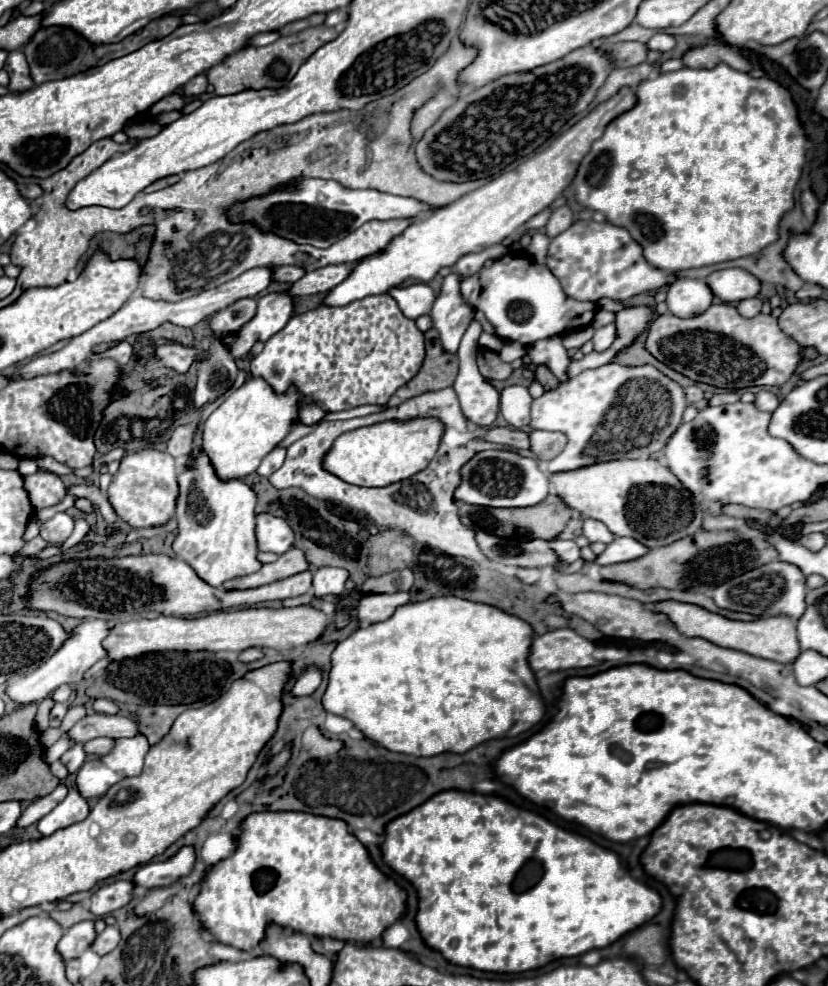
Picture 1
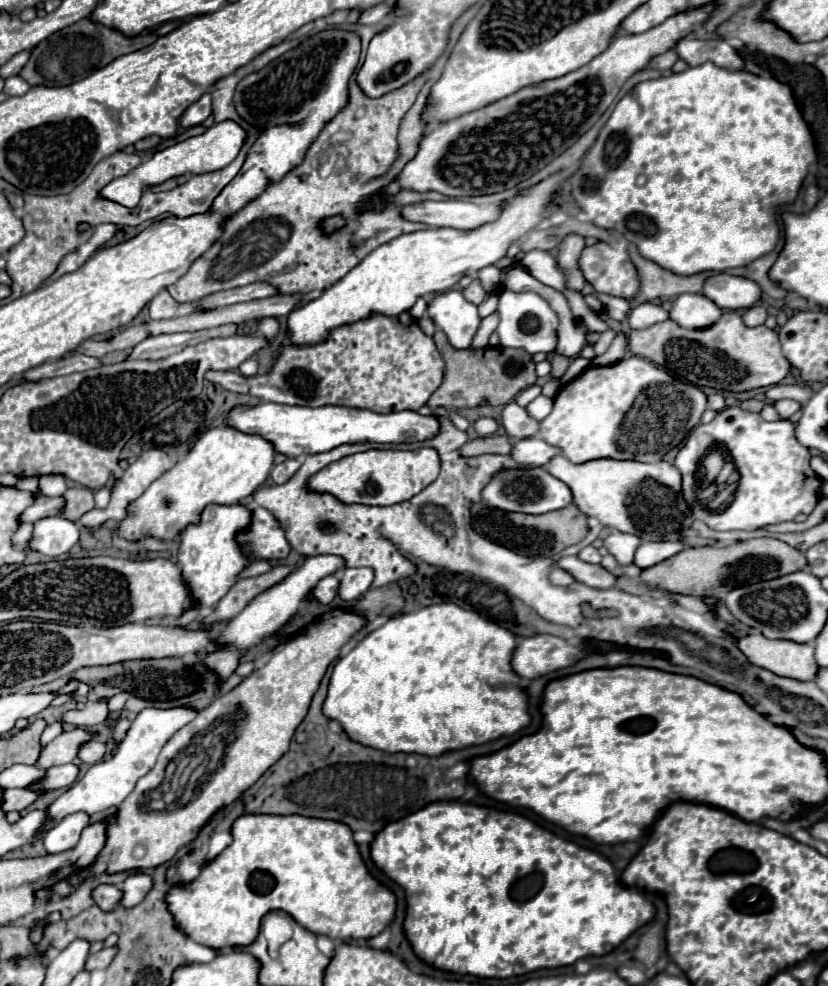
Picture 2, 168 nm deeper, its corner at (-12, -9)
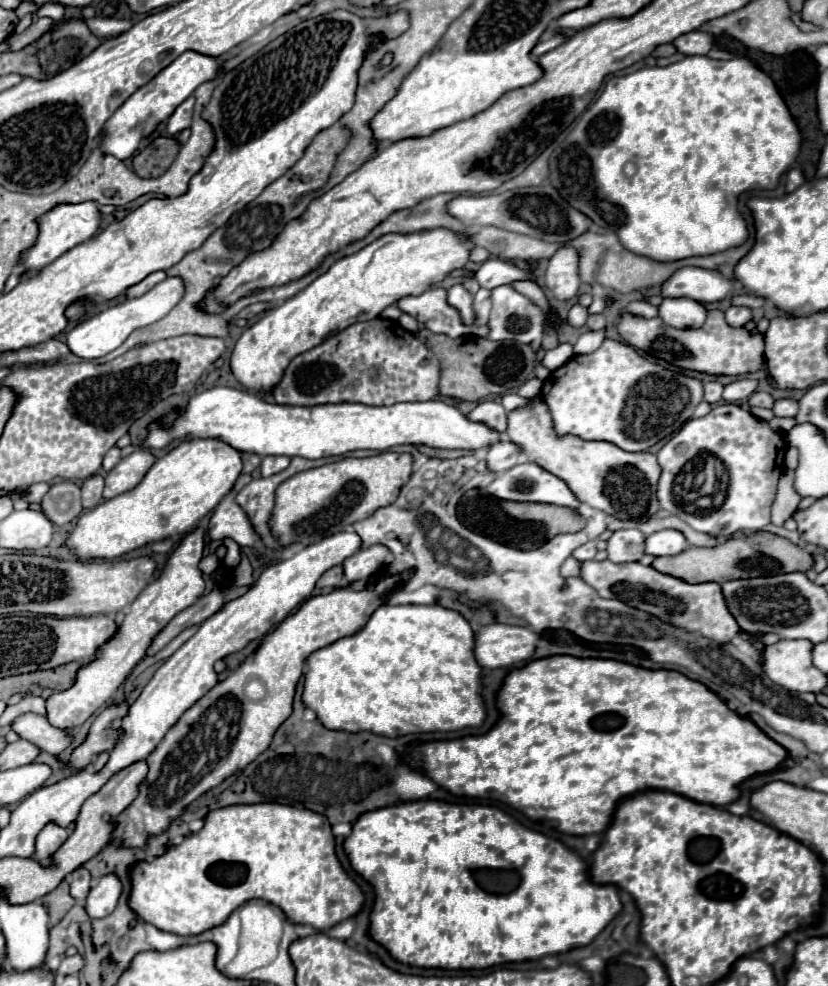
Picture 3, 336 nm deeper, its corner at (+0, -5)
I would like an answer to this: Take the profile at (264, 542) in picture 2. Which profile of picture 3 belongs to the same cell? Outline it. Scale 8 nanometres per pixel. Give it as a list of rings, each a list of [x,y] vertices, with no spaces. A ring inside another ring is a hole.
[[[242,474],[235,483],[235,487],[225,497],[223,501],[215,507],[215,513],[209,521],[207,535],[215,541],[223,539],[233,539],[239,543],[239,547],[255,547],[261,537],[253,531],[253,525],[249,523],[249,517],[245,511],[241,511],[239,503],[235,501],[237,493],[252,480],[251,475]]]

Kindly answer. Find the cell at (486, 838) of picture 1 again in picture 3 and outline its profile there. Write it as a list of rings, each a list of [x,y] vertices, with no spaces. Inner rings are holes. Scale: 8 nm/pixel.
[[[419,799],[419,801],[405,801],[393,807],[383,807],[377,811],[369,811],[361,815],[353,823],[353,833],[345,839],[345,851],[353,869],[367,879],[377,893],[373,913],[371,913],[371,937],[381,943],[393,959],[415,965],[415,967],[435,967],[435,969],[489,969],[503,963],[517,963],[517,961],[531,961],[543,959],[547,955],[557,955],[571,951],[575,947],[589,945],[623,909],[617,887],[601,887],[591,881],[587,863],[561,841],[551,839],[543,833],[531,831],[523,827],[517,819],[503,813],[491,805],[455,805],[437,799]]]

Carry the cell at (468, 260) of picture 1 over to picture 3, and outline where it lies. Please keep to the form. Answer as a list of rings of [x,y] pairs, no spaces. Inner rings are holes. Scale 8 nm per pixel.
[[[453,285],[453,287],[447,291],[447,301],[449,301],[449,305],[453,305],[455,309],[459,309],[463,323],[473,325],[473,321],[475,321],[475,315],[473,315],[473,309],[471,309],[473,297],[471,297],[471,293],[469,293],[463,285]]]

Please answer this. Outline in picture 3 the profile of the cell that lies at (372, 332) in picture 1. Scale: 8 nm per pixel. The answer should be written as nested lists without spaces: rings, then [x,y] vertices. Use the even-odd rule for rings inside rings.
[[[383,317],[353,323],[351,327],[327,337],[321,345],[291,359],[283,379],[273,387],[277,403],[321,405],[321,403],[363,403],[395,405],[429,401],[437,395],[439,361],[397,321]]]

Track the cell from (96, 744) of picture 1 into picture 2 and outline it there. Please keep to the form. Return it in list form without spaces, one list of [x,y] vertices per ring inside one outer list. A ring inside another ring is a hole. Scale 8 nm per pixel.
[[[95,739],[85,741],[85,743],[79,747],[79,753],[77,753],[77,757],[79,757],[83,763],[89,763],[89,765],[97,763],[99,759],[103,759],[103,755],[105,755],[105,743],[95,741]]]

